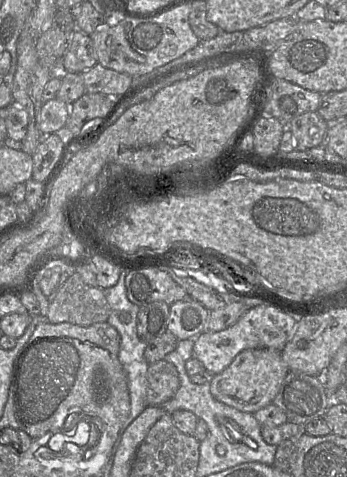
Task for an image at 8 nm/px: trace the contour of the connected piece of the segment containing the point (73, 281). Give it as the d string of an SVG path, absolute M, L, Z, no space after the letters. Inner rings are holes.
M75 272L50 303L46 319L50 323L68 322L89 326L106 322L109 314L110 308L103 289L86 285Z

